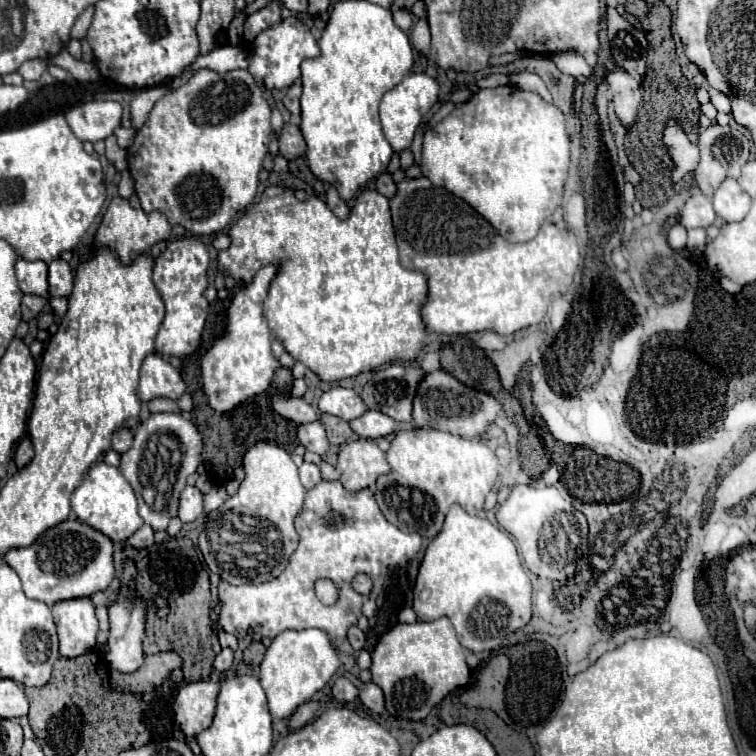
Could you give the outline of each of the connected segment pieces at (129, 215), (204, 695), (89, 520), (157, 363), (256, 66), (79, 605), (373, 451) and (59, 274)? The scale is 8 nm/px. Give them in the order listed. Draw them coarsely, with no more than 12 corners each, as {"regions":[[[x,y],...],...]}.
{"regions":[[[113,198],[95,234],[123,266],[171,238],[161,212]],[[183,684],[173,702],[187,738],[211,726],[219,684]],[[95,462],[71,496],[79,520],[125,542],[137,500],[119,468]],[[151,354],[141,366],[137,396],[177,400],[185,392],[181,374]],[[285,18],[247,46],[261,88],[281,90],[319,56],[301,20]],[[91,598],[57,602],[51,612],[59,654],[77,658],[95,646]],[[373,440],[339,450],[343,486],[357,492],[373,486],[391,468]],[[65,260],[49,264],[49,296],[69,296],[73,272]]]}

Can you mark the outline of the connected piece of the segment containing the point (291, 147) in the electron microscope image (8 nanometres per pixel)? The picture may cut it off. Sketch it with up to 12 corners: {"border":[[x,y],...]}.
{"border":[[283,124],[279,132],[279,154],[295,160],[305,154],[301,130]]}

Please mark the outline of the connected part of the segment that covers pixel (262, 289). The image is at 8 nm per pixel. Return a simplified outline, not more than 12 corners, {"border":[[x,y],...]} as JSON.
{"border":[[275,266],[233,296],[201,360],[211,408],[265,392],[279,360],[263,302]]}

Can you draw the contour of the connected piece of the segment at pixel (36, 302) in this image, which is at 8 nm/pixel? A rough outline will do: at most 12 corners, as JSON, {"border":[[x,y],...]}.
{"border":[[25,296],[21,300],[23,320],[29,322],[41,312],[47,300],[37,296]]}

